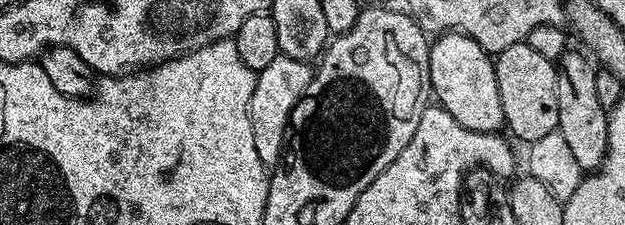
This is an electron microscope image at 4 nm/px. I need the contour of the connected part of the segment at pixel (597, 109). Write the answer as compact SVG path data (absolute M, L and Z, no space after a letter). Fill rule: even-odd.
M569 48L559 59L557 72L559 124L557 129L560 130L563 140L567 140L581 171L592 172L598 170L607 153L609 116L603 104L599 104L599 91L595 89L597 70L591 65L590 59L584 53L581 54L576 54L573 48Z

